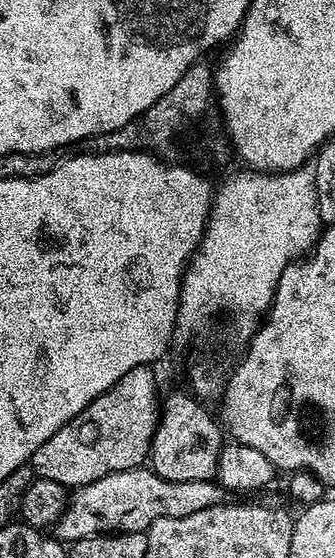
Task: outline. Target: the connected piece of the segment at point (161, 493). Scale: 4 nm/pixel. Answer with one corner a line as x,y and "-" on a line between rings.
140,466
121,470
117,474
105,474
105,478
97,478
97,482
89,482
83,488
76,488
70,493
67,509
55,523
53,535
60,542
83,540
87,536
109,536
117,532
146,532
157,518
185,518
189,514
197,514
197,510
209,510
213,506
236,503
236,493
225,490
214,479
197,482
169,482
169,478
161,478
150,467

